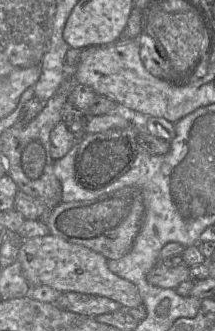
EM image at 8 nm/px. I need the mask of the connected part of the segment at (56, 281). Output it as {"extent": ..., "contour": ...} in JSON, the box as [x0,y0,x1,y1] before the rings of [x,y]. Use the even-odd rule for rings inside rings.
{"extent":[17,234,143,308],"contour":[[[52,234],[23,239],[17,259],[30,286],[47,285],[60,293],[78,292],[102,296],[127,308],[134,308],[143,303],[138,288],[130,281],[112,273],[108,268],[108,259],[102,254]]]}

